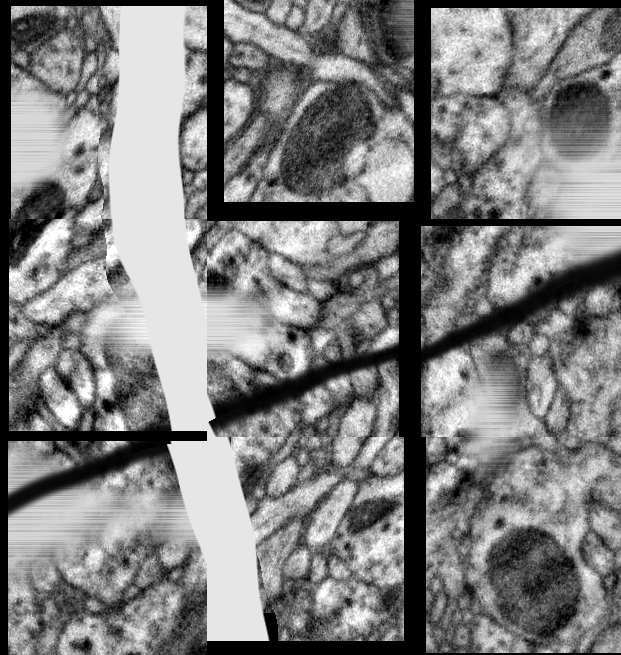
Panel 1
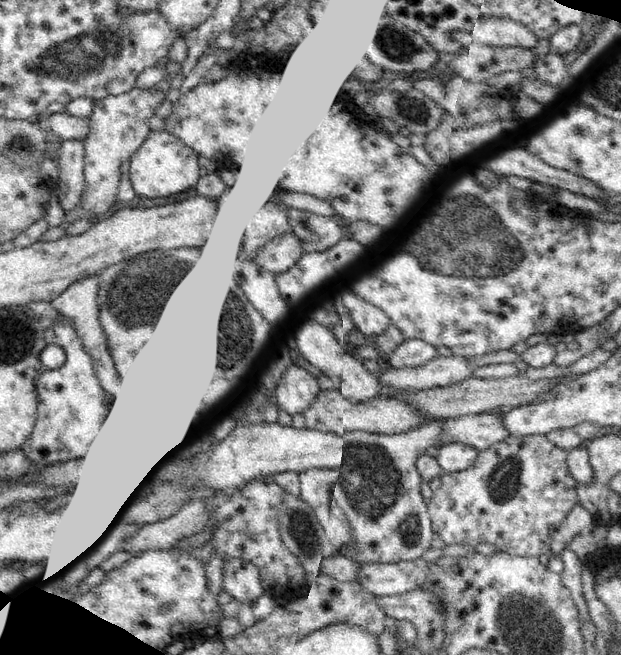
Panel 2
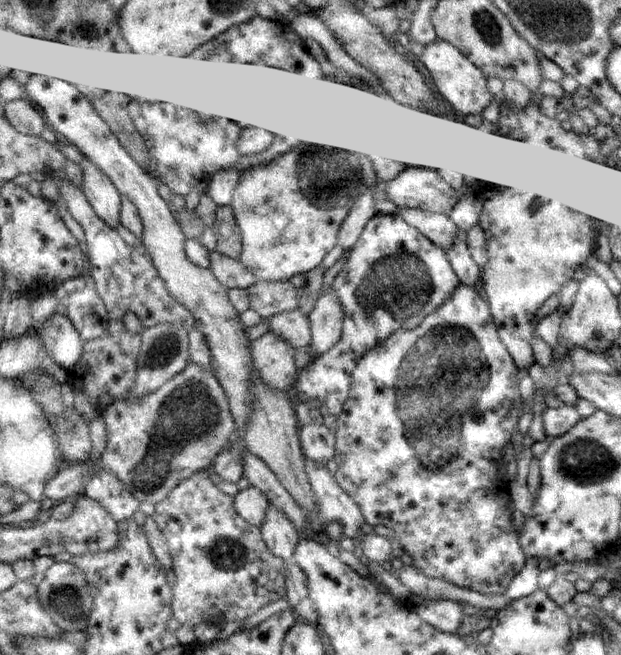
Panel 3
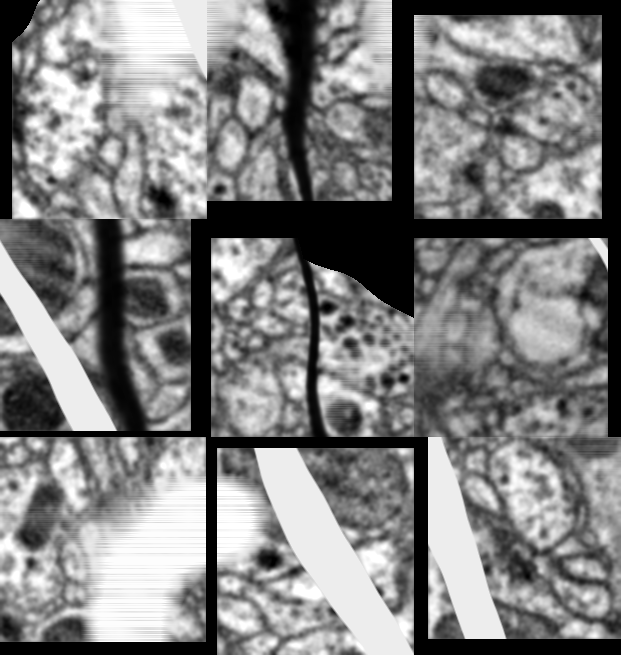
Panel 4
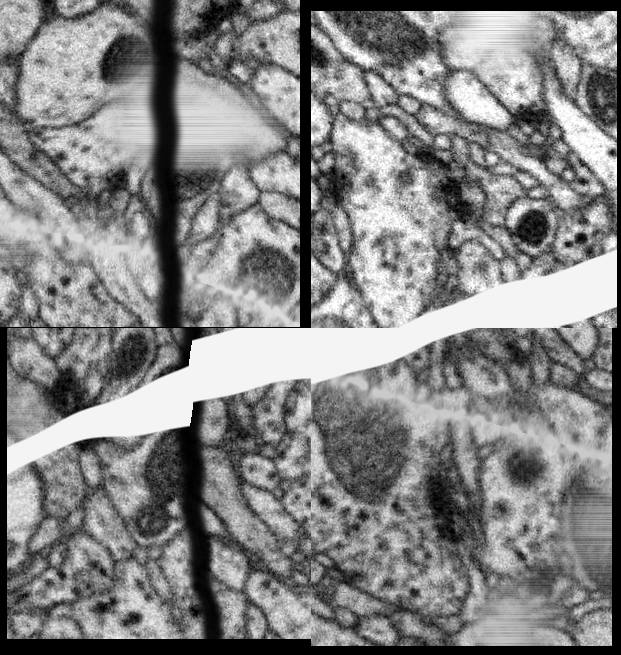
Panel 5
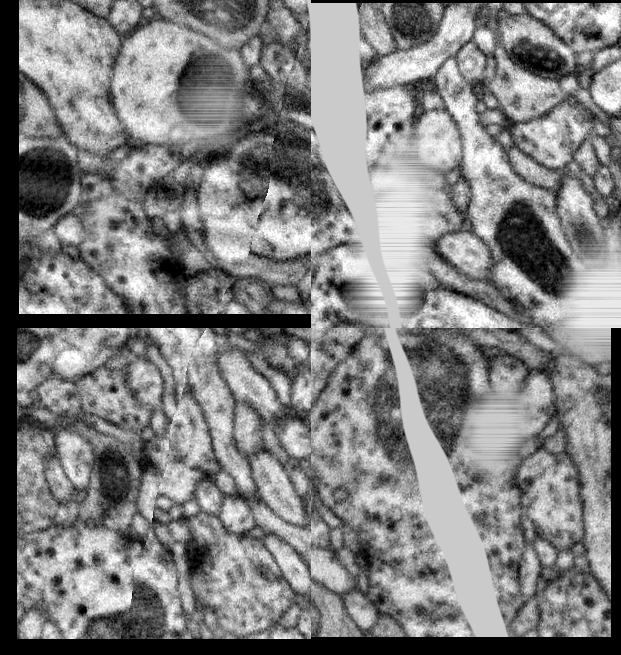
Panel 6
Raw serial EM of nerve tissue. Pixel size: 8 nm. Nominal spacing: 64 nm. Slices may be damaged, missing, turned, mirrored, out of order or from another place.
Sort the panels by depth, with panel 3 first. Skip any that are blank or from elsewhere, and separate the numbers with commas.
3, 5, 2, 4, 1, 6

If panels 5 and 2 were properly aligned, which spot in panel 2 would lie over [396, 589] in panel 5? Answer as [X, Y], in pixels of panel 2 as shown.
[609, 292]

